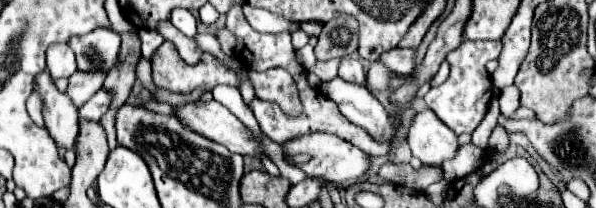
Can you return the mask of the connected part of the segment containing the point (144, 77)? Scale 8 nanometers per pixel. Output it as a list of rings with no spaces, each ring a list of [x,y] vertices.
[[[141,57],[141,61],[139,61],[139,65],[137,65],[137,77],[139,77],[141,85],[143,85],[151,95],[155,95],[157,87],[155,87],[155,83],[153,83],[153,79],[151,79],[151,63],[149,63],[147,59],[143,59],[143,57]]]

